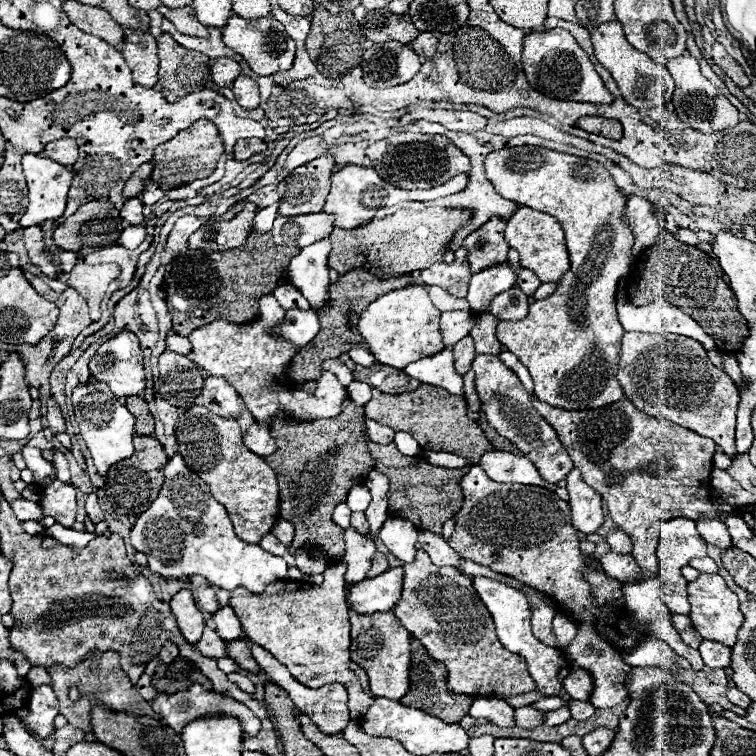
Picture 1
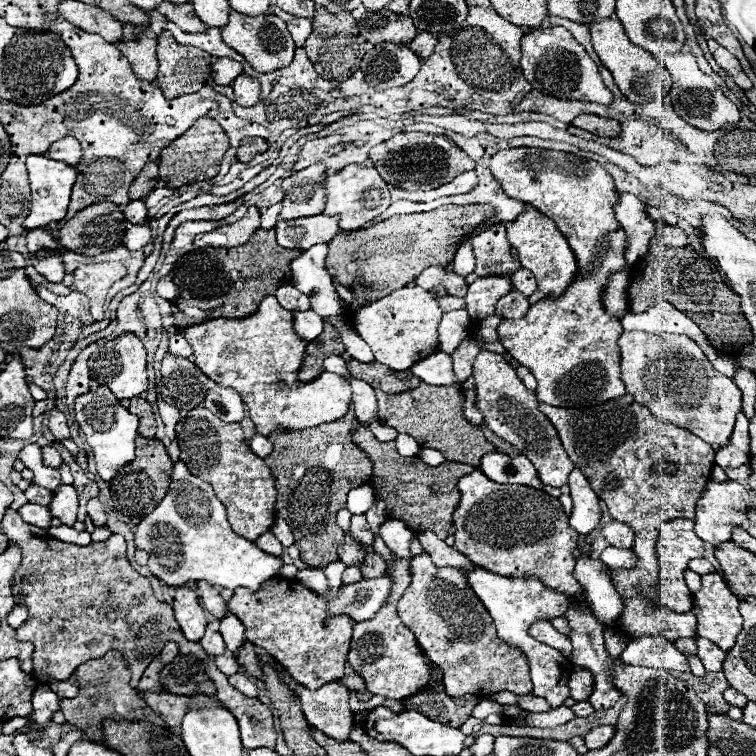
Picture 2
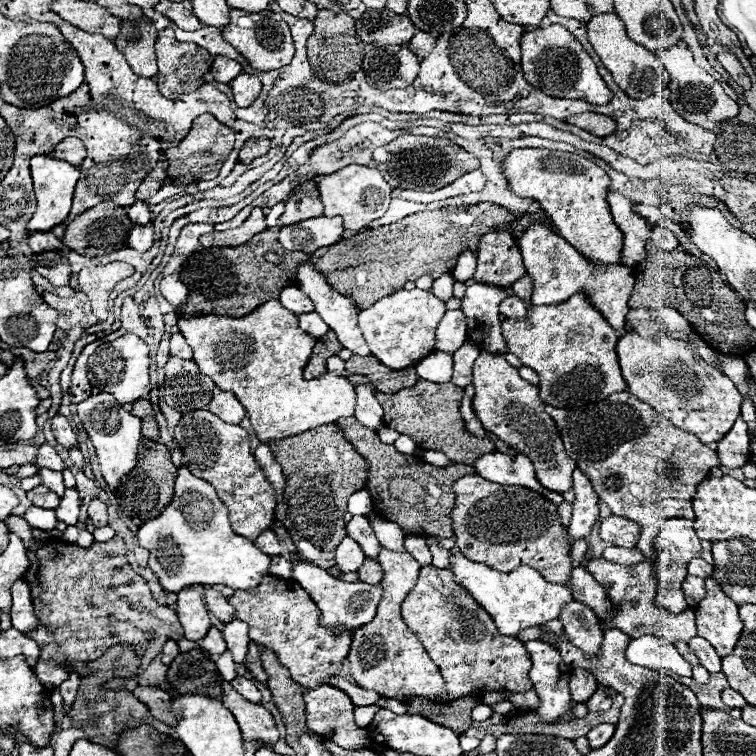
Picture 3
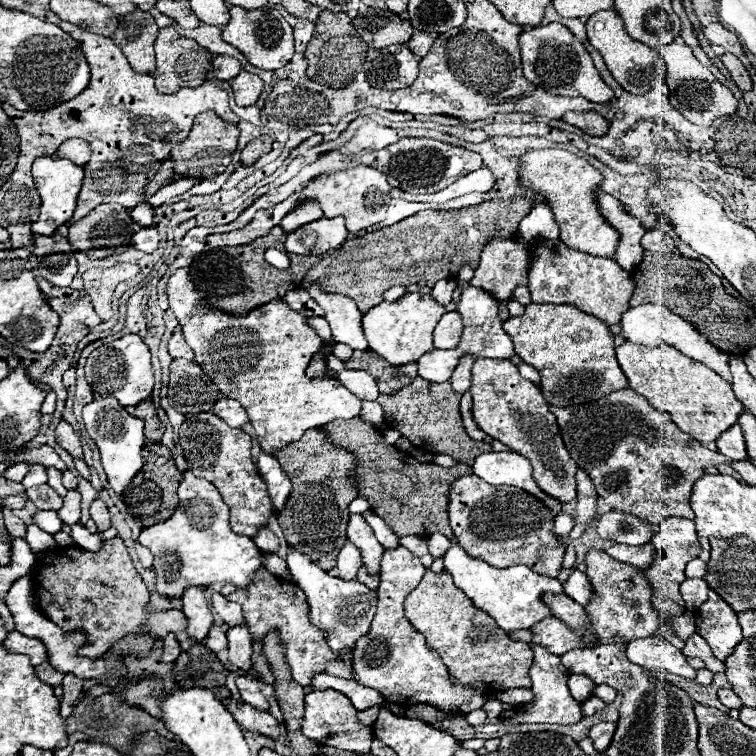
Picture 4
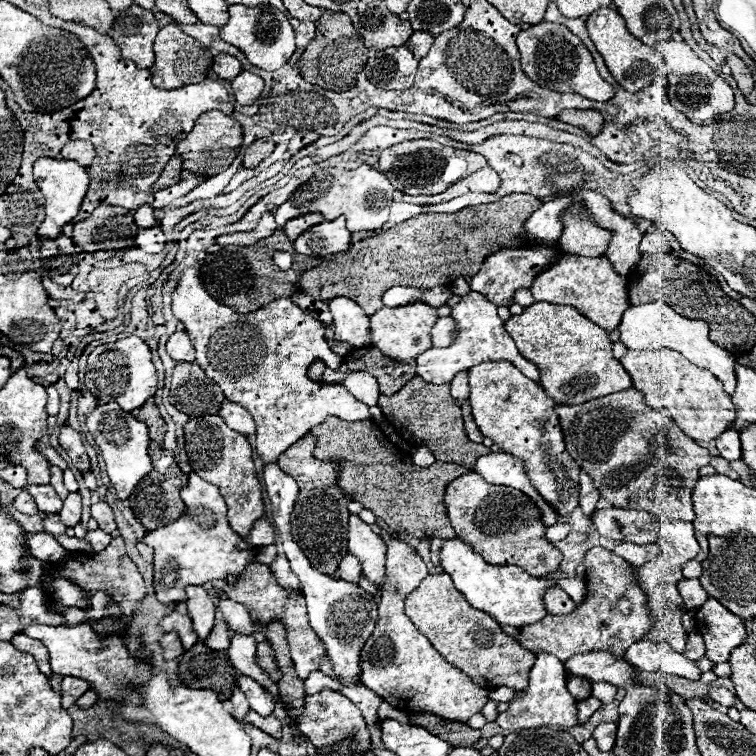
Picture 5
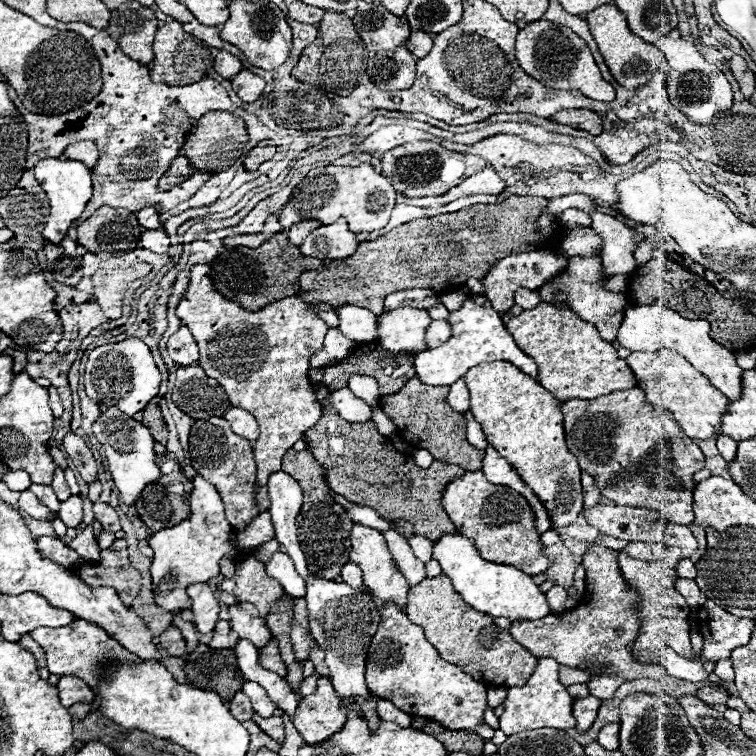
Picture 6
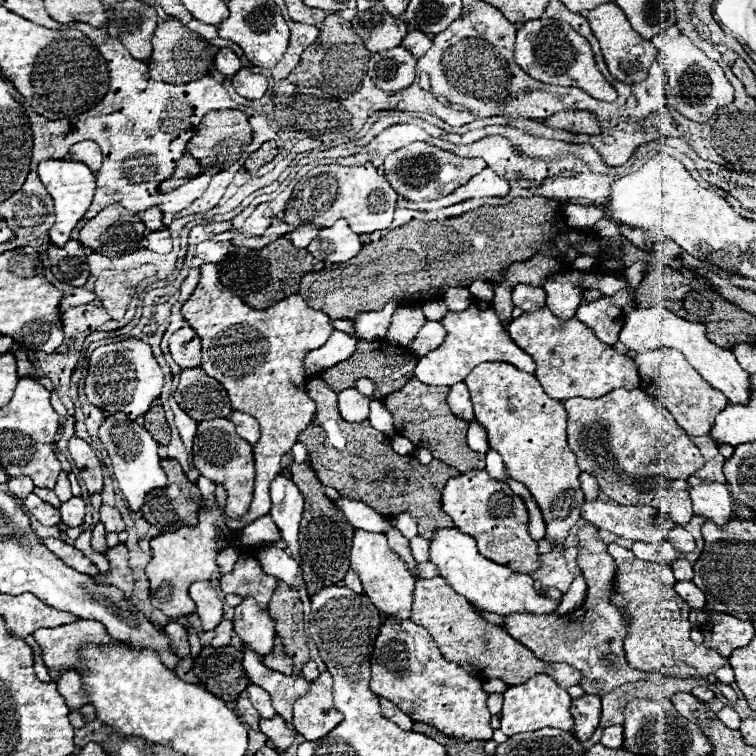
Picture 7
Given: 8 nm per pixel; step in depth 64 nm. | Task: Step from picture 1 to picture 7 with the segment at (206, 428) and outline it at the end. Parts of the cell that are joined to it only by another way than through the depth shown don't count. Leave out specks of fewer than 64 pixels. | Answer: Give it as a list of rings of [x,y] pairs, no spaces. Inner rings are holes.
[[[226,418],[202,420],[198,424],[198,432],[194,438],[192,458],[194,458],[194,468],[198,468],[202,476],[226,488],[228,492],[226,514],[234,520],[242,518],[250,508],[254,492],[254,456],[252,456],[252,446],[236,434],[234,424]]]

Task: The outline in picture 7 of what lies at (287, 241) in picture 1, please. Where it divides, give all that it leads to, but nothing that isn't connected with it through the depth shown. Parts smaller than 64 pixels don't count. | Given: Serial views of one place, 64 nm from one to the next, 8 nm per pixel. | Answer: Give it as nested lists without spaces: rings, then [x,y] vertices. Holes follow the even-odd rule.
[[[338,220],[332,228],[322,228],[318,238],[314,238],[306,250],[318,260],[340,264],[354,258],[360,252],[360,248],[362,242],[348,228],[346,220]]]

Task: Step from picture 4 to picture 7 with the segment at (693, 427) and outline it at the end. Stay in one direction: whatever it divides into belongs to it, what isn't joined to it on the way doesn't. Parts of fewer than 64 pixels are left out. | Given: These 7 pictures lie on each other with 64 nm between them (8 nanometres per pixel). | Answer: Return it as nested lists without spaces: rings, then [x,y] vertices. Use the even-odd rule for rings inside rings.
[[[658,348],[640,352],[634,360],[640,368],[640,388],[662,402],[688,436],[706,436],[712,430],[714,418],[726,408],[728,398],[698,374],[682,352],[674,348]]]

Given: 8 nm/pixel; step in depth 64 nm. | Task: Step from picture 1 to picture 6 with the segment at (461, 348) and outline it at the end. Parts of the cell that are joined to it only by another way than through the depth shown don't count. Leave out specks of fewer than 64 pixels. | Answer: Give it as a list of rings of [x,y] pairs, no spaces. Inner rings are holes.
[[[464,378],[456,380],[456,382],[450,386],[448,404],[452,406],[452,410],[456,410],[456,412],[460,412],[460,414],[466,414],[466,412],[470,410],[470,394],[468,394],[468,388],[466,388]]]

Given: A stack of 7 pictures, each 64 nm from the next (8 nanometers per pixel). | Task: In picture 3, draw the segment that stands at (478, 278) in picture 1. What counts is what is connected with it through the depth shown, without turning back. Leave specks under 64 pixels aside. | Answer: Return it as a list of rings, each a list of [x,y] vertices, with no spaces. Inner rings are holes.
[[[472,284],[466,288],[466,296],[462,298],[460,306],[464,316],[468,318],[466,340],[470,344],[476,344],[480,352],[490,352],[494,356],[508,352],[498,318],[498,306],[508,294],[510,290],[488,284]]]

